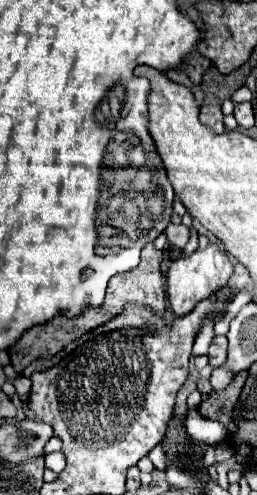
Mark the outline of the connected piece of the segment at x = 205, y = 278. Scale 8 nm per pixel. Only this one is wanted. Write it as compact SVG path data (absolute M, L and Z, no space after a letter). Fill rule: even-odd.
M209 244L205 250L199 248L187 258L171 262L167 272L167 298L173 314L175 316L189 314L203 298L209 298L213 292L221 290L227 284L231 272L233 272L231 258L227 256L225 250L217 248L215 244Z

